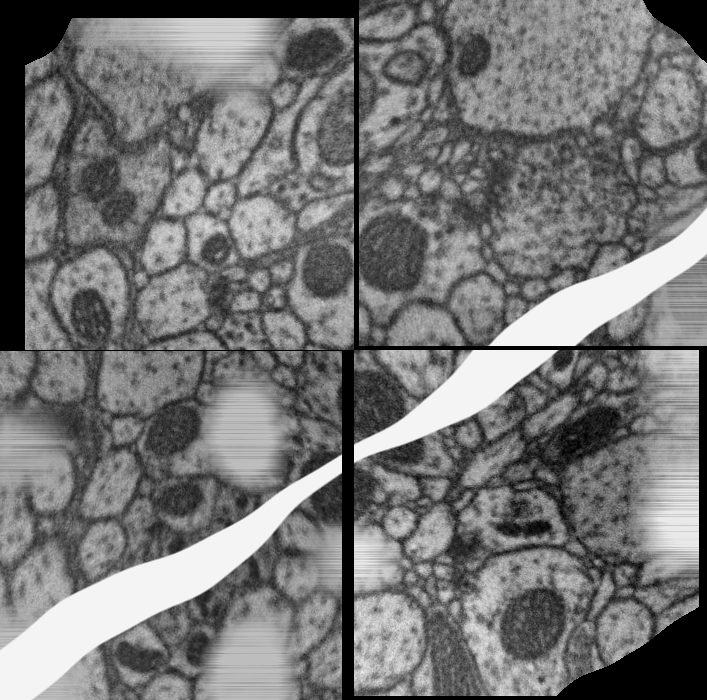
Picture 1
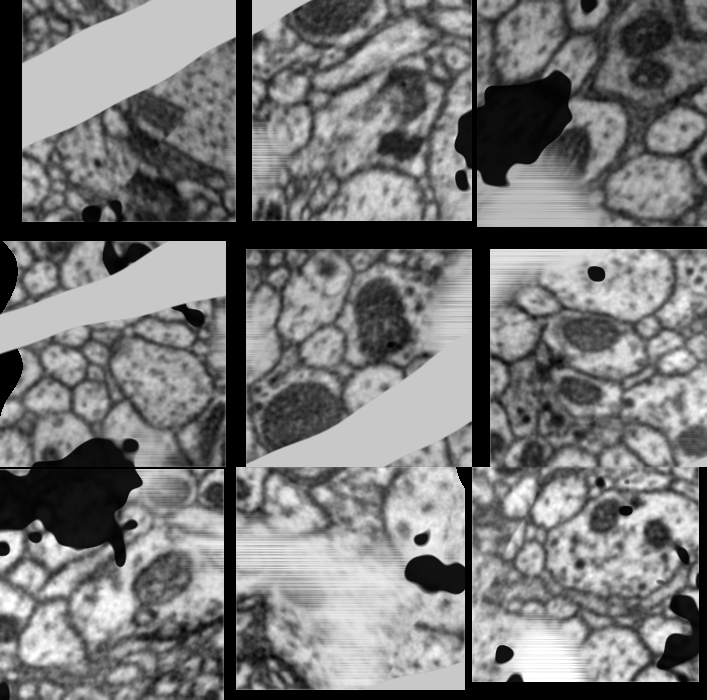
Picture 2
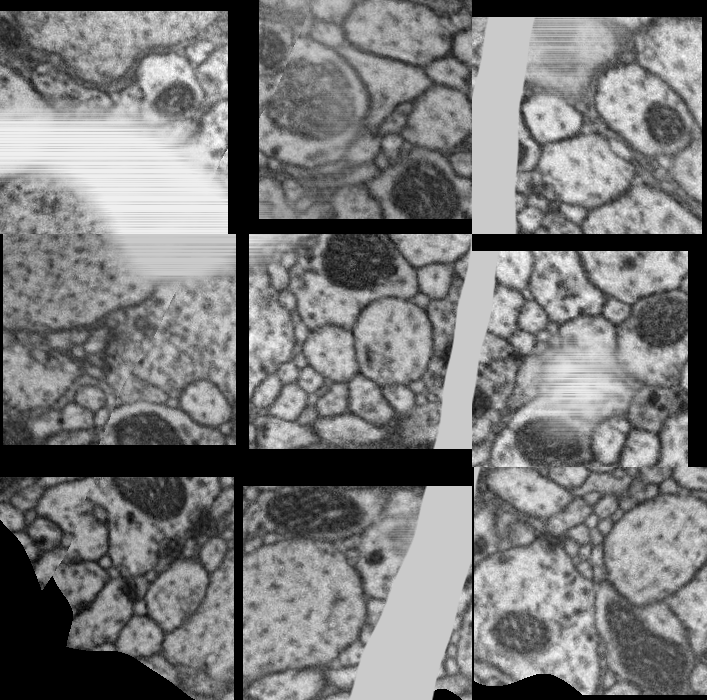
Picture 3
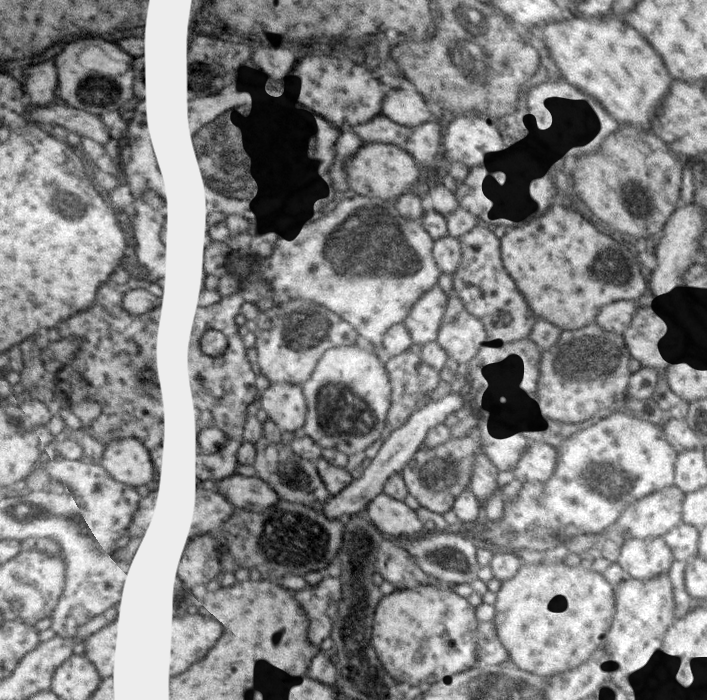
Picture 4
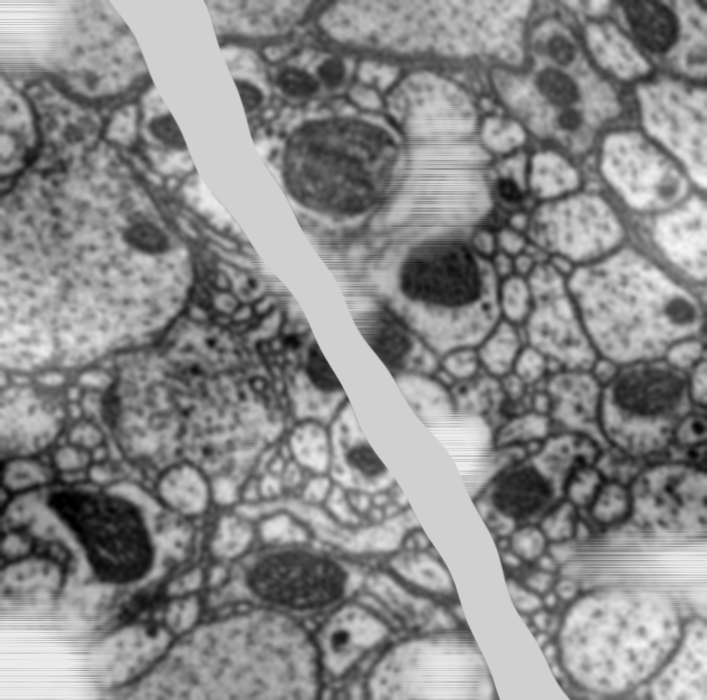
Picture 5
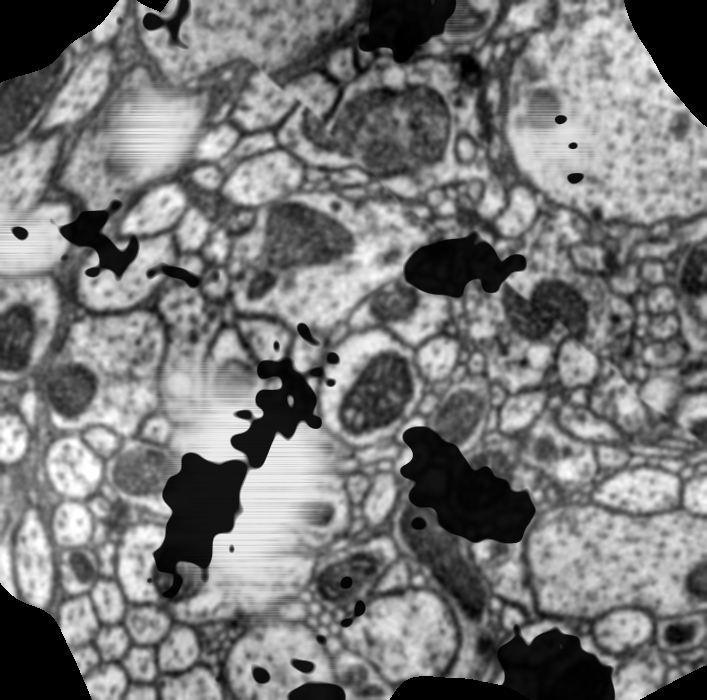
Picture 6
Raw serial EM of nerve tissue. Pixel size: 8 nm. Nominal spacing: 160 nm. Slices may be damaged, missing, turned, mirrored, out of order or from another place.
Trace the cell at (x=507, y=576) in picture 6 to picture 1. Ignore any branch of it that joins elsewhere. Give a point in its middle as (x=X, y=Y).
(x=505, y=520)

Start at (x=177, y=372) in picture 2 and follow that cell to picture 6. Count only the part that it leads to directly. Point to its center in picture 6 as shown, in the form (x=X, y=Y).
(x=277, y=670)

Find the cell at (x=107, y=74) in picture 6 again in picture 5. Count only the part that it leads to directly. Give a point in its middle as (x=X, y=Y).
(x=611, y=50)

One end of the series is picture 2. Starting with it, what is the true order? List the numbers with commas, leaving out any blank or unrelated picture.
2, 1, 3, 5, 4, 6

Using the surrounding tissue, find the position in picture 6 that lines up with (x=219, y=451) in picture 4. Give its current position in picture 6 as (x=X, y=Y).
(x=516, y=377)

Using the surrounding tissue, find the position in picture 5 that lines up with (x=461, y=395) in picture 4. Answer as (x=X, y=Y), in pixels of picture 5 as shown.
(x=533, y=422)

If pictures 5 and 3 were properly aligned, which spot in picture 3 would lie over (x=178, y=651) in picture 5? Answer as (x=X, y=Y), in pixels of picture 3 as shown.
(x=218, y=578)

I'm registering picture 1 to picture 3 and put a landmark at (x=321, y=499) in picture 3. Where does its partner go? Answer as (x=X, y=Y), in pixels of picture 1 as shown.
(x=556, y=443)

